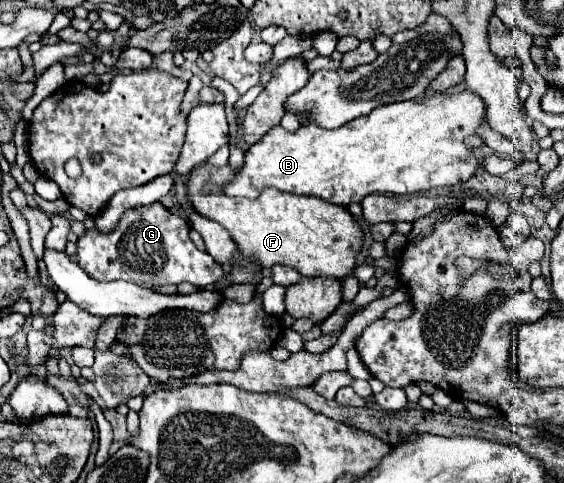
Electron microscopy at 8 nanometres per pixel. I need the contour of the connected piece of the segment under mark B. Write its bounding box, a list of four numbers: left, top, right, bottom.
[224,90,486,206]

